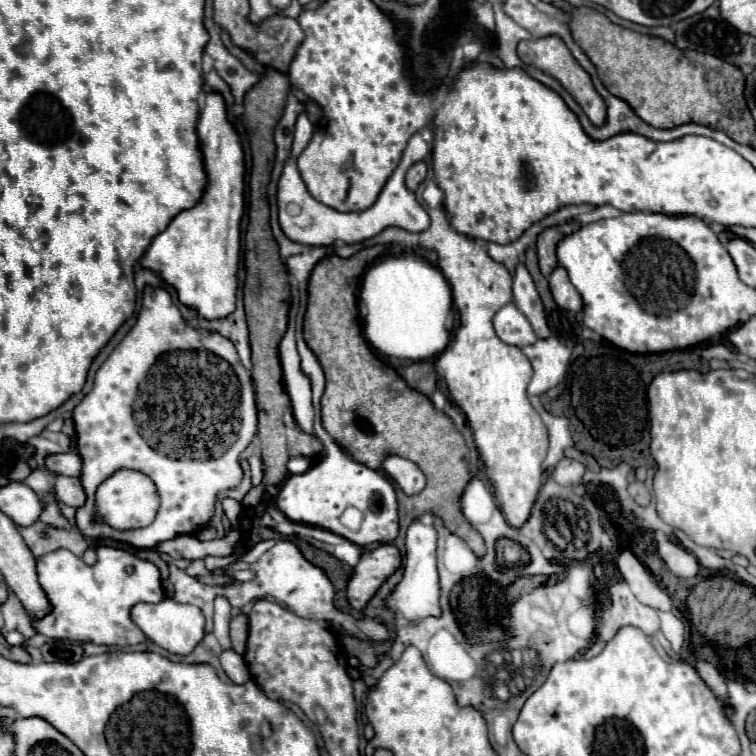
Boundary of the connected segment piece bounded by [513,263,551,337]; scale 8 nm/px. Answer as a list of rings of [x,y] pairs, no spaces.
[[[523,263],[517,265],[515,277],[513,277],[513,295],[515,295],[515,305],[525,313],[525,317],[533,325],[533,331],[537,333],[537,337],[549,337],[551,331],[545,321],[541,297]]]

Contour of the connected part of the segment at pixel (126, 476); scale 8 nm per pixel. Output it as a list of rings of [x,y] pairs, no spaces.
[[[119,469],[111,477],[107,477],[95,493],[95,523],[109,525],[117,531],[145,527],[155,519],[159,511],[159,493],[155,483],[141,471]]]

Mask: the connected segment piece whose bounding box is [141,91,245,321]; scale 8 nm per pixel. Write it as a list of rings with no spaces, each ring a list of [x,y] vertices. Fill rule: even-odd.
[[[207,91],[203,97],[203,111],[197,123],[197,135],[201,141],[201,151],[205,157],[207,171],[207,189],[203,201],[195,207],[181,211],[171,219],[165,231],[157,233],[141,257],[141,267],[155,271],[167,285],[177,291],[179,303],[193,309],[201,319],[225,319],[235,311],[237,303],[237,269],[239,269],[239,251],[241,251],[241,217],[245,209],[245,159],[239,133],[227,117],[227,103],[219,91]]]

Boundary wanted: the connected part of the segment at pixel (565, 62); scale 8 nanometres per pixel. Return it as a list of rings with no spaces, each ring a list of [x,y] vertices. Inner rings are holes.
[[[547,35],[547,37],[539,37],[539,39],[531,39],[531,41],[521,41],[517,55],[523,59],[523,63],[533,63],[535,67],[543,69],[545,73],[553,75],[555,79],[561,81],[561,85],[577,99],[577,103],[583,107],[583,111],[589,115],[589,119],[595,125],[603,125],[605,117],[607,117],[607,105],[603,101],[603,97],[595,91],[593,81],[589,77],[589,73],[577,63],[577,59],[571,55],[571,51],[567,49],[567,45],[563,43],[561,37],[557,35]]]

